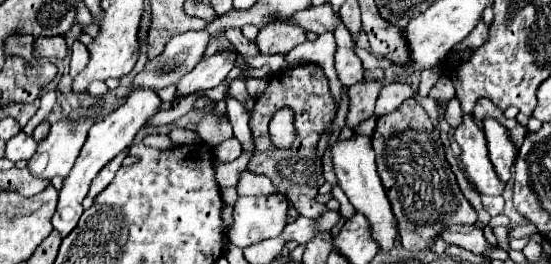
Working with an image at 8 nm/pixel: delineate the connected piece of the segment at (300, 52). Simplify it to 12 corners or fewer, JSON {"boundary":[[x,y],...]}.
{"boundary":[[331,33],[305,41],[287,53],[289,61],[313,61],[329,79],[335,105],[341,103],[339,75],[333,65]]}

